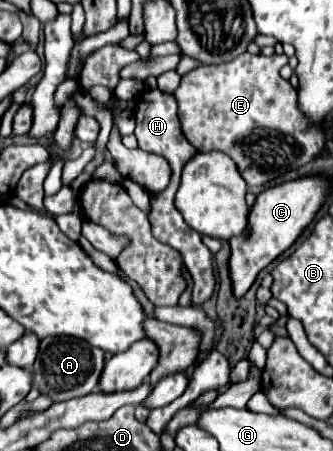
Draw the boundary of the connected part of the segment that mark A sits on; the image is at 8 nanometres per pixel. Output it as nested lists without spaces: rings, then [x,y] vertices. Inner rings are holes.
[[[45,337],[39,345],[39,355],[33,365],[33,385],[41,391],[41,395],[51,397],[53,403],[67,401],[73,397],[89,395],[97,389],[99,375],[103,371],[105,353],[101,349],[93,349],[89,343],[75,337]]]

